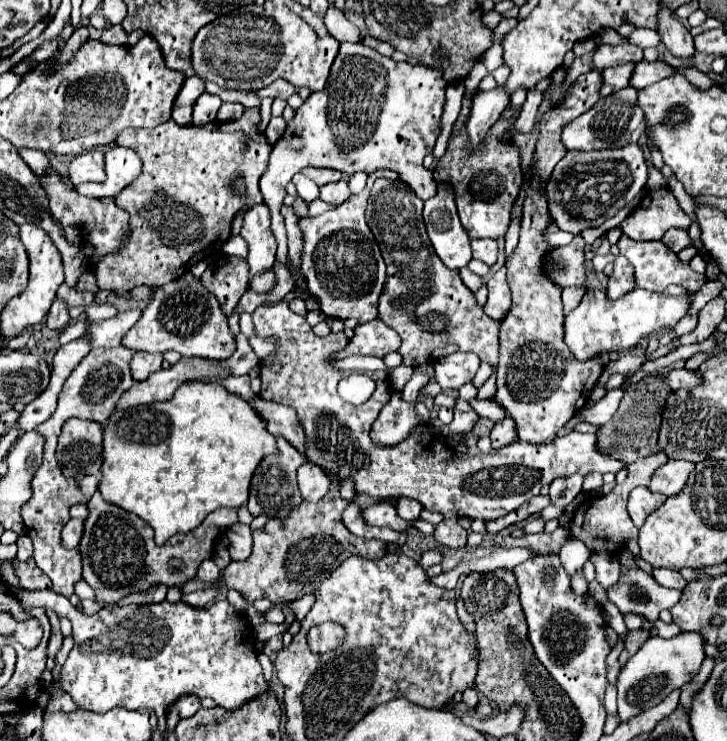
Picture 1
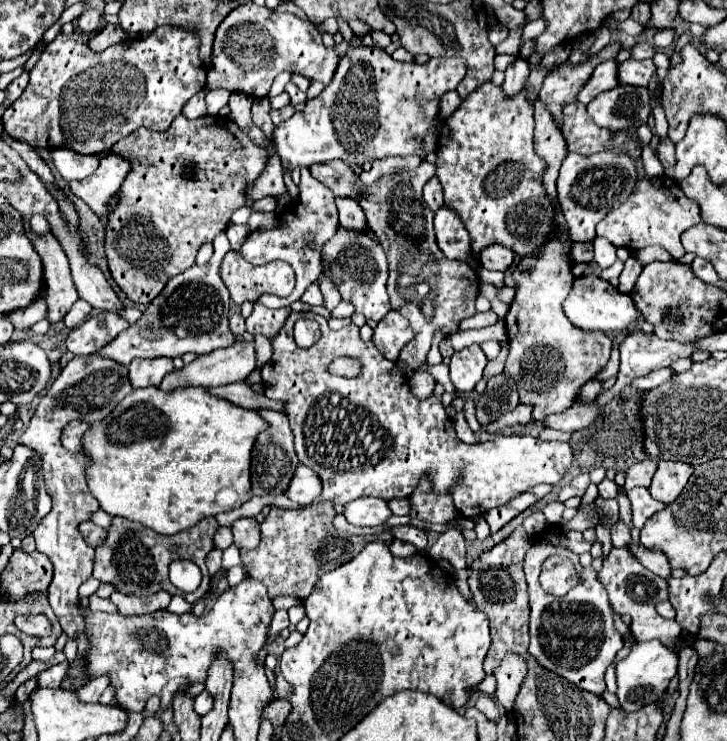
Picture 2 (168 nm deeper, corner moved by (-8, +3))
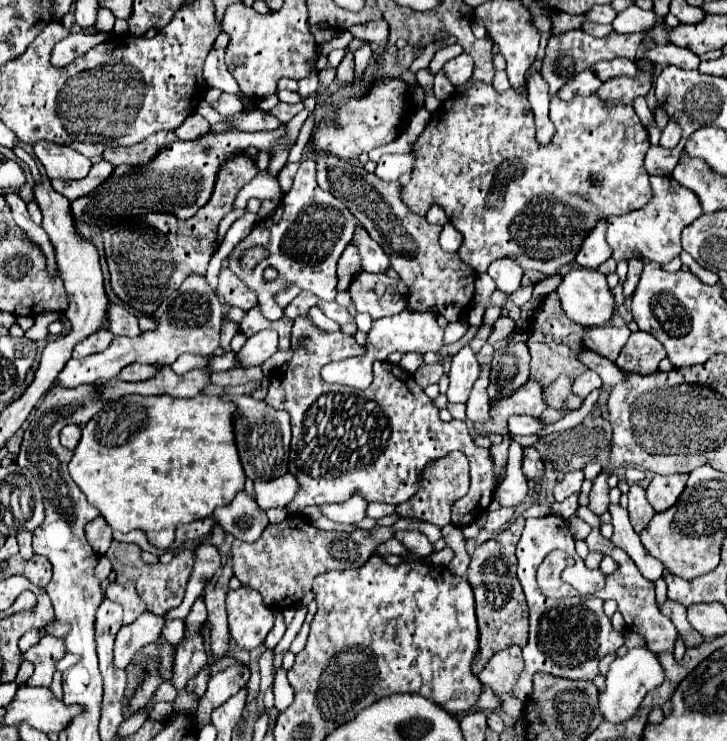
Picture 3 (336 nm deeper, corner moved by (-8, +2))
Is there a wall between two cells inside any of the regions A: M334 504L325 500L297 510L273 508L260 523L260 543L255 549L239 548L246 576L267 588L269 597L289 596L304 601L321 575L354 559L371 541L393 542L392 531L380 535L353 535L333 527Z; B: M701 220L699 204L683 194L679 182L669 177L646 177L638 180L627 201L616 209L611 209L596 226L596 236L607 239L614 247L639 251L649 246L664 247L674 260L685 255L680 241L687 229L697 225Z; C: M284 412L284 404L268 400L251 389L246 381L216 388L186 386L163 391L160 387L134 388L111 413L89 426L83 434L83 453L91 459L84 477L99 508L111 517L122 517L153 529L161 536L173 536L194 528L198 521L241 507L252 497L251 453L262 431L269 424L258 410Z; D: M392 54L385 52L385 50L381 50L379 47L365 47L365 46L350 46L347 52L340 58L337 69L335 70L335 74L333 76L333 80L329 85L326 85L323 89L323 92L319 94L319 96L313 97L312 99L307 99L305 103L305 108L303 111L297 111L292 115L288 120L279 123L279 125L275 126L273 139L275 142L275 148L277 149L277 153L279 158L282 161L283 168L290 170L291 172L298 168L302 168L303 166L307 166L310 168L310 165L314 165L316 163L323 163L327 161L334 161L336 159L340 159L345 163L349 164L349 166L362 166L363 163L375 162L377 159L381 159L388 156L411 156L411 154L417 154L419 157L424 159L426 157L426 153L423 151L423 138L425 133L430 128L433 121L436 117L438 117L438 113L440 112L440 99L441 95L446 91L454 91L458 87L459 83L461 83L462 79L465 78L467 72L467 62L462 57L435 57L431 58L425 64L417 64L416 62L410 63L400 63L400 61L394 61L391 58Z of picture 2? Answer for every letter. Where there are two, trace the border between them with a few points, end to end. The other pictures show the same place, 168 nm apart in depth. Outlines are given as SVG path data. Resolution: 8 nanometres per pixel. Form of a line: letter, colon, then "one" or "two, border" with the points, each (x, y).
A: one
B: one
C: two, border (206, 388), (214, 396), (220, 396), (238, 406), (257, 410)
D: one

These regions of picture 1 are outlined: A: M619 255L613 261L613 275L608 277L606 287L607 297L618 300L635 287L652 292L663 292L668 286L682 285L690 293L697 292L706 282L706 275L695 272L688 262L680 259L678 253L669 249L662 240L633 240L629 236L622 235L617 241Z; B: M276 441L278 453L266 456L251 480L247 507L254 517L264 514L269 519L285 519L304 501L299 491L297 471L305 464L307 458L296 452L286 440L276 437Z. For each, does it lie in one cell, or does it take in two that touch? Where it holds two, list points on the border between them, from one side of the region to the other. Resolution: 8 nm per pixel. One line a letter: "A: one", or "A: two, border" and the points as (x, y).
A: two, border (620, 254), (631, 265), (636, 286)
B: one

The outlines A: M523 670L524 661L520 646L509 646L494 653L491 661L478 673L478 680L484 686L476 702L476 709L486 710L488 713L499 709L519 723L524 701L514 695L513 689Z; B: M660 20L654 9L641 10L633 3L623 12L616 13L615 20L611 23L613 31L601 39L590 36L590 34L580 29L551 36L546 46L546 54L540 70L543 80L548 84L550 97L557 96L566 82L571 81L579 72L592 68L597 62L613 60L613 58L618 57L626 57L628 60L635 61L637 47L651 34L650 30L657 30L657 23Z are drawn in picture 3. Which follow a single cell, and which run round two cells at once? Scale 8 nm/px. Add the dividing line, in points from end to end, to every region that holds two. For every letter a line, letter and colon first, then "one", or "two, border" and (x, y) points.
A: two, border (484, 685), (487, 684), (499, 700), (498, 708)
B: two, border (613, 31), (621, 33), (643, 31), (647, 35)

